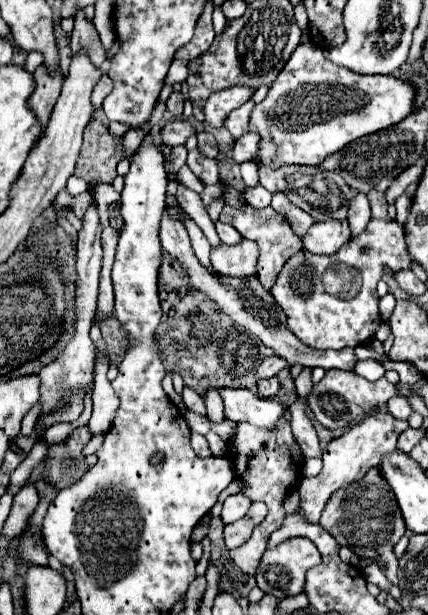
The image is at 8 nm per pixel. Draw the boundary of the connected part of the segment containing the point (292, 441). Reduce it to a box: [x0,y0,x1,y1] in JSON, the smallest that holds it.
[228,420,304,574]

